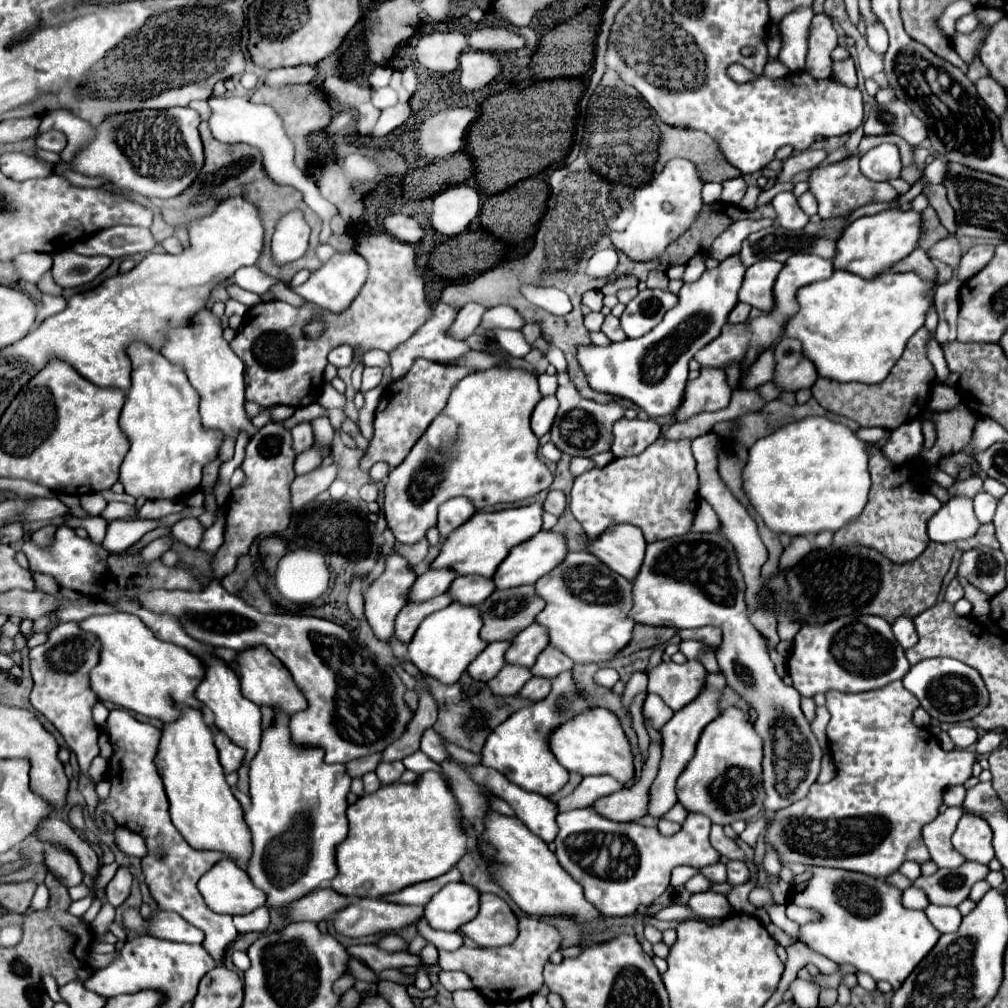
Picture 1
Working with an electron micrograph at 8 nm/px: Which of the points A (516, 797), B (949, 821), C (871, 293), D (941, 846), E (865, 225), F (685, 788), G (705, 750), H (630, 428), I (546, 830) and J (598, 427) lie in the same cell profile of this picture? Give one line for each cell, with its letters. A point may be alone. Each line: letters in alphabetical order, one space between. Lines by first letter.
A I
B D
C
E
F G
H
J

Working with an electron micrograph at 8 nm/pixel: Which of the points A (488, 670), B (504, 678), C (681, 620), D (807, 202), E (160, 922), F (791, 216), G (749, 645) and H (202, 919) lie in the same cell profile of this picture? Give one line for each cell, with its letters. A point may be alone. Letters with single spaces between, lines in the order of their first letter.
A
B
C G
D
E
F
H

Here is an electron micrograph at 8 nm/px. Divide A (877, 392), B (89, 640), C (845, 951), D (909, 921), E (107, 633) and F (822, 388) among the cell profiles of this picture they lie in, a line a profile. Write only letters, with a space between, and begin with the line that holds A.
A F
B
C D
E

